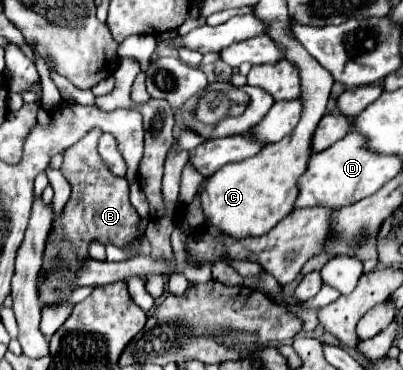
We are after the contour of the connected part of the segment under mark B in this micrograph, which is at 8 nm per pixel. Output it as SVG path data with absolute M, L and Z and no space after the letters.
M90 130L80 142L64 152L60 172L72 184L72 196L66 202L62 216L52 222L52 230L46 238L42 276L38 284L38 298L42 306L54 306L70 298L70 294L76 290L72 280L74 272L78 272L82 260L88 258L88 246L92 242L124 248L136 238L140 216L128 200L128 180L114 176L106 168L106 162L98 156L100 136L102 132Z

